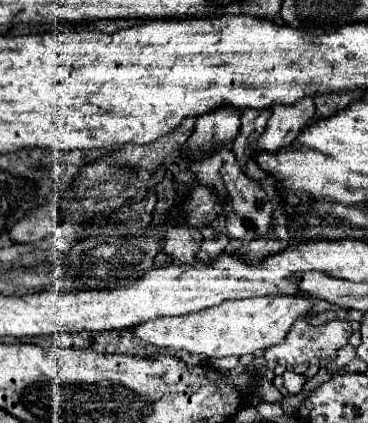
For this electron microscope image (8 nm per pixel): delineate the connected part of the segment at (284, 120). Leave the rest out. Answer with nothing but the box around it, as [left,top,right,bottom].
[256,99,314,153]

